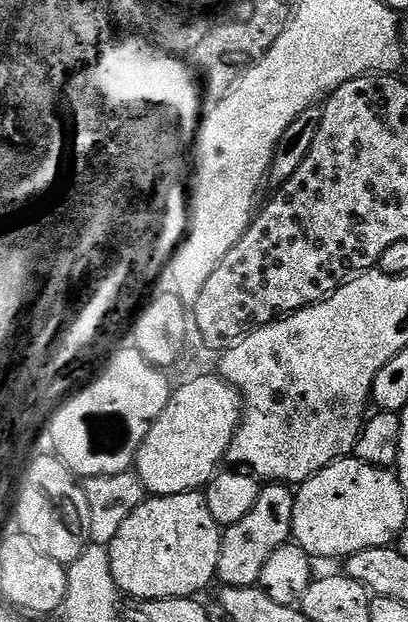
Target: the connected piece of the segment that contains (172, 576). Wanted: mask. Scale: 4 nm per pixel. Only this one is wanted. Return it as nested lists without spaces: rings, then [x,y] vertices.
[[[203,492],[149,496],[118,527],[118,535],[107,545],[110,571],[121,594],[144,600],[193,597],[217,580],[222,527],[210,515]]]

